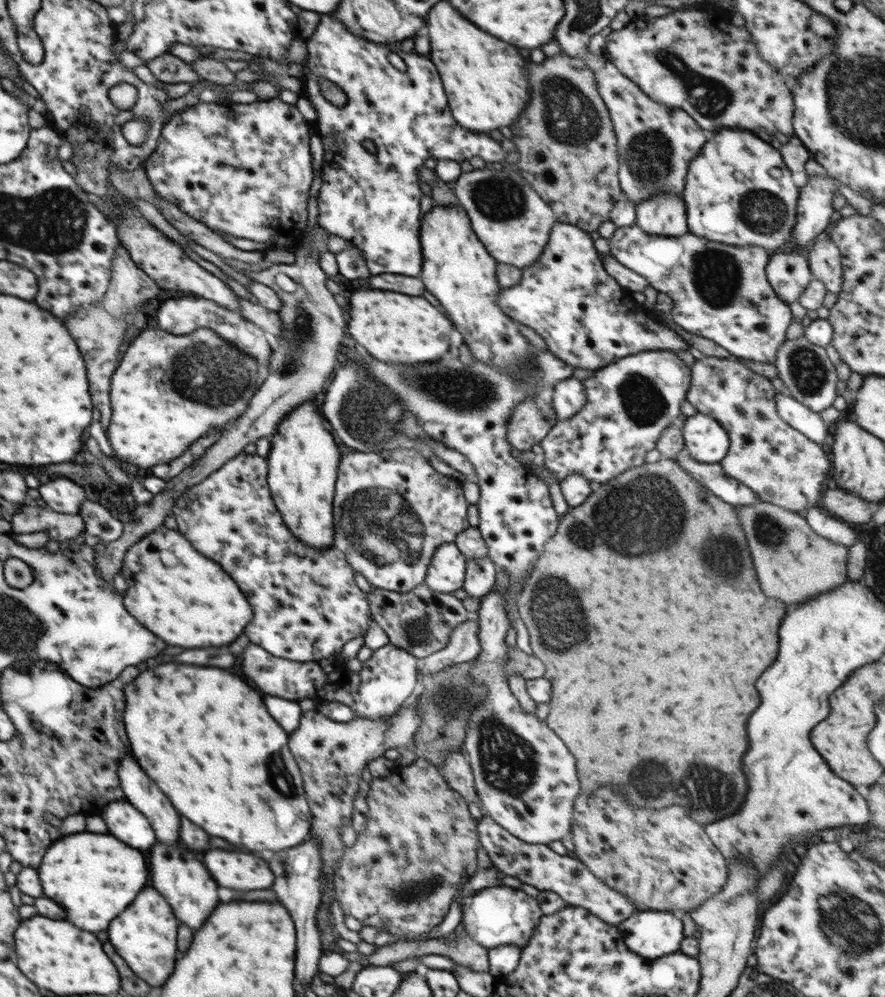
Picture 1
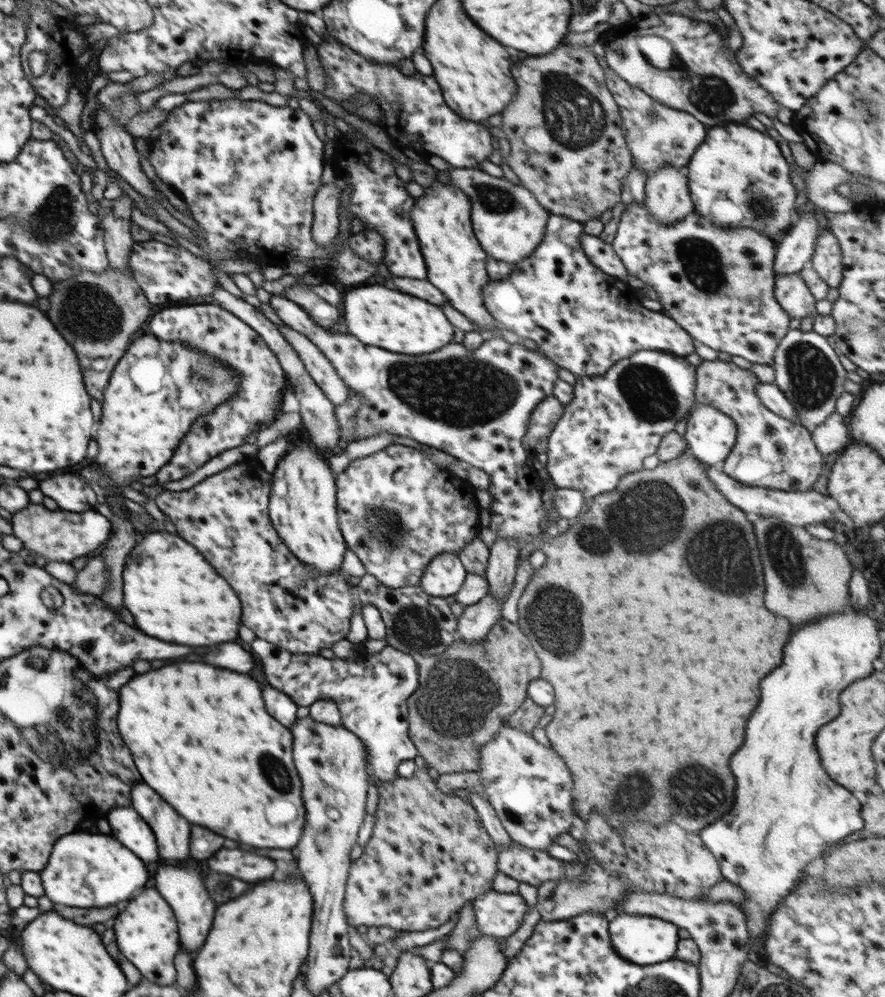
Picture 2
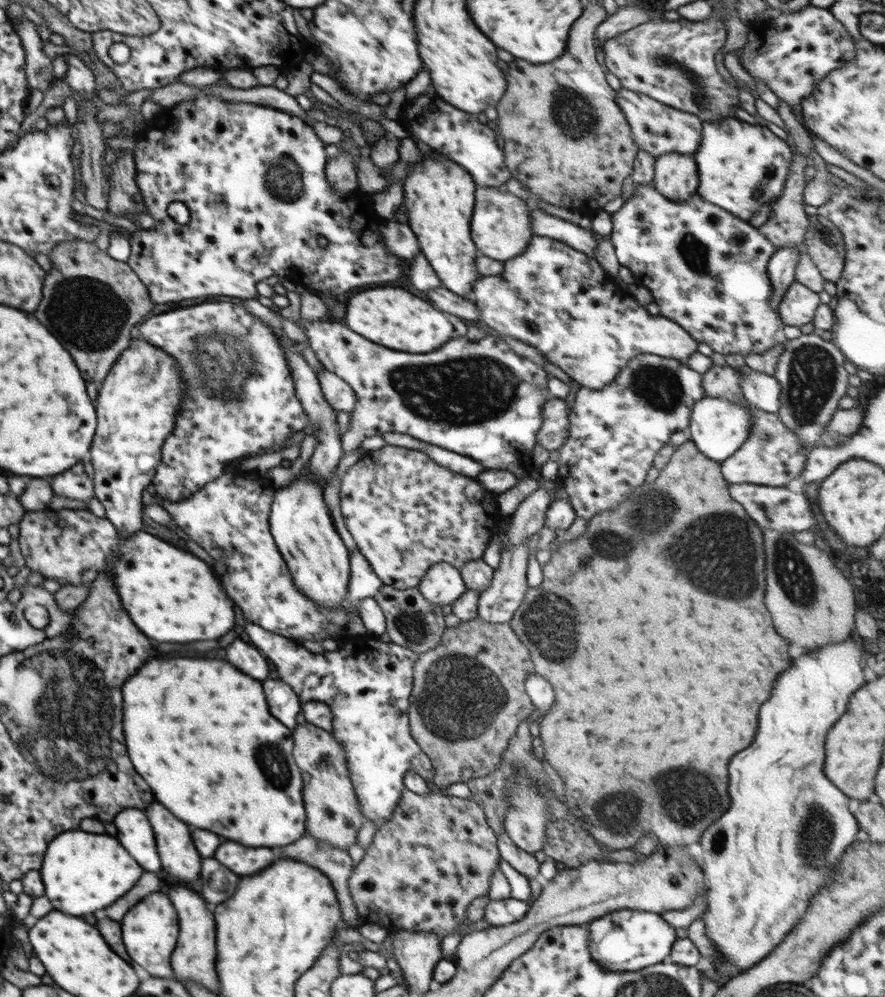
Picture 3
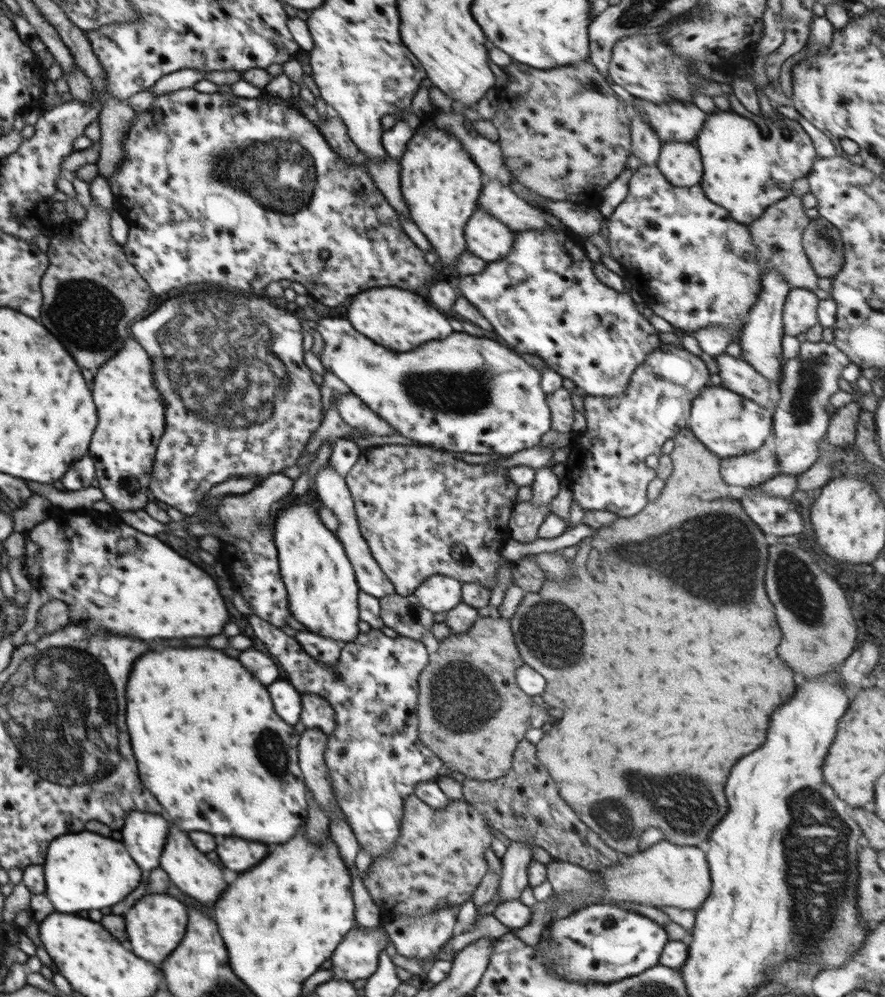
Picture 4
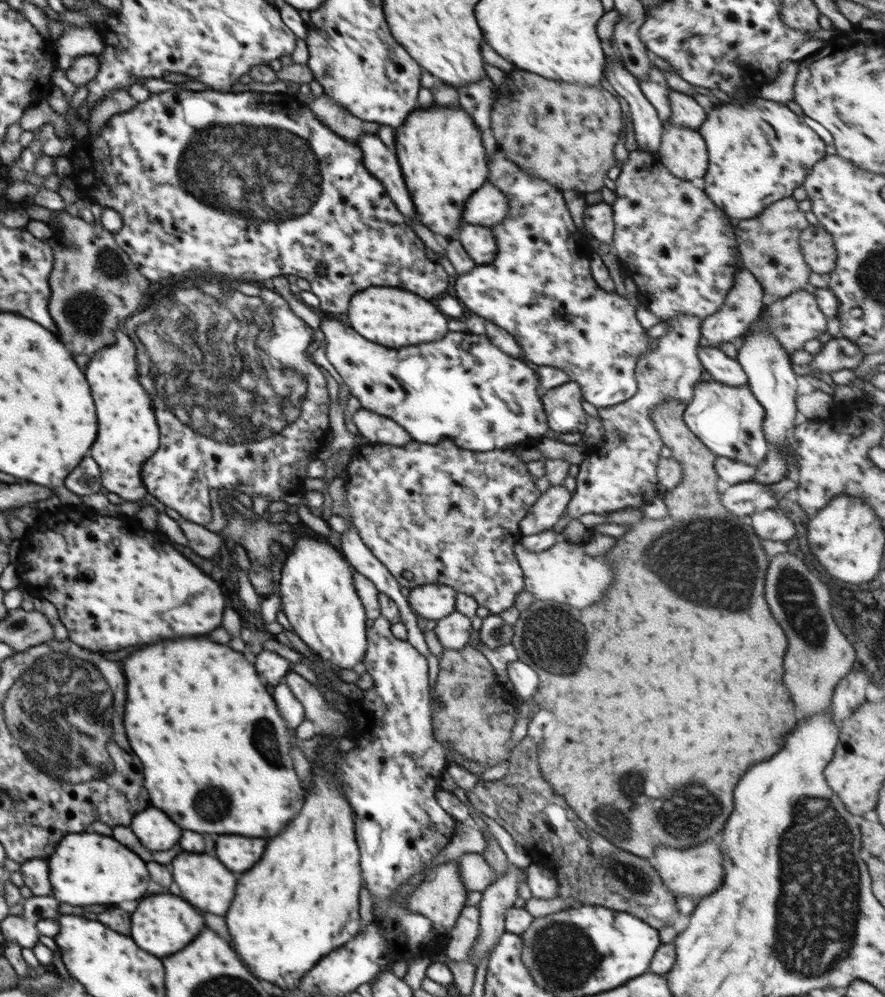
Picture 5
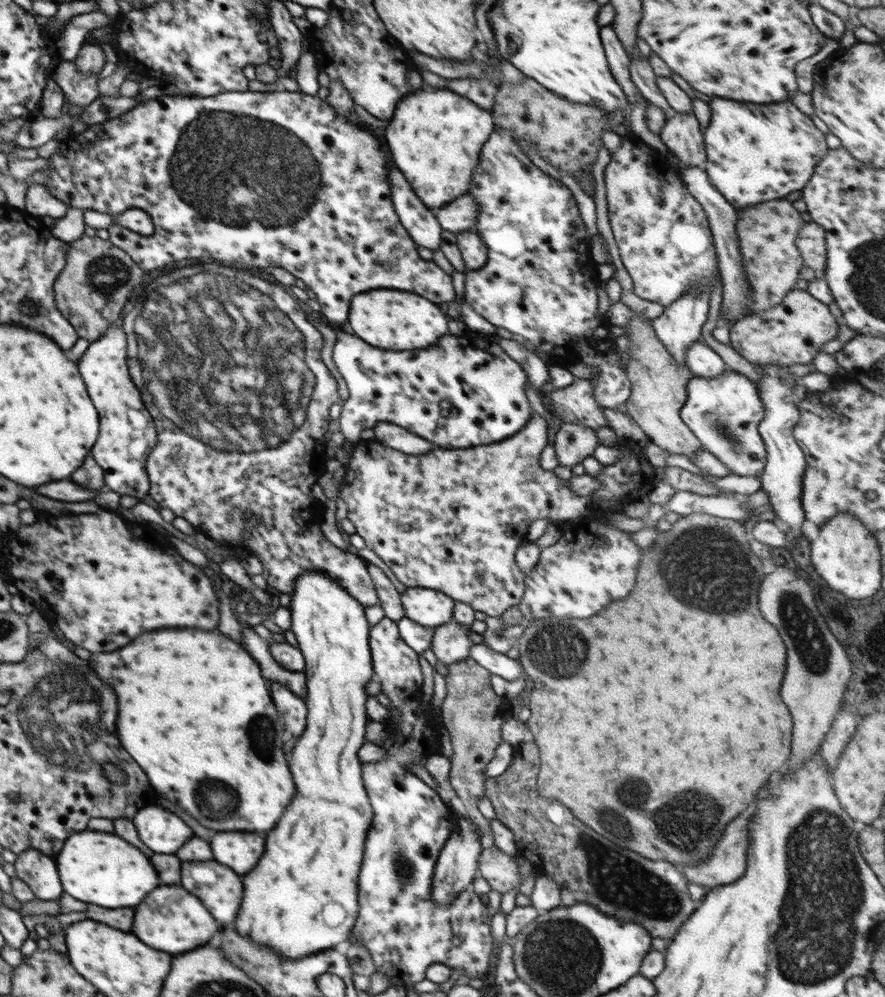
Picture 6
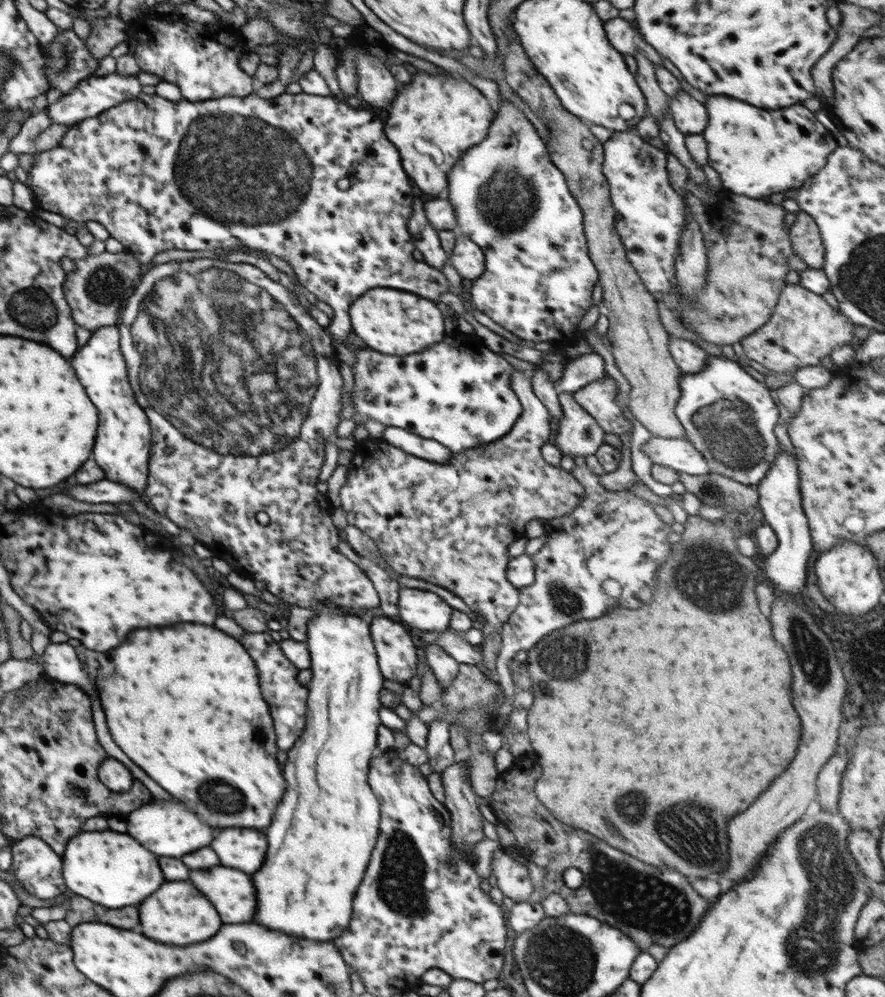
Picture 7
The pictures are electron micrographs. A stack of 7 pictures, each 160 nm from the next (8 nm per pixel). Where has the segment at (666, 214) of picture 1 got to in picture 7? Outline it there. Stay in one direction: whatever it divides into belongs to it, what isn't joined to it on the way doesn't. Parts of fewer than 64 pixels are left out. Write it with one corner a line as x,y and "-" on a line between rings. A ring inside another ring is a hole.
680,88
678,95
670,98
669,106
676,129
684,136
700,134
706,129
708,112
705,104
692,98
684,89

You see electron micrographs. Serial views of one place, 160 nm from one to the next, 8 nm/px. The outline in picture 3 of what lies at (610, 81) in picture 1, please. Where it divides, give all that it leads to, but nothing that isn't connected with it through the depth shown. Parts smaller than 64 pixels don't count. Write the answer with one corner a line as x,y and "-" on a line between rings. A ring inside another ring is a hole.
624,88
615,92
616,101
631,127
636,146
642,152
657,159
662,155
676,152
680,156
694,156
702,140
703,122
698,116
683,112
681,109
666,107
648,96
631,92

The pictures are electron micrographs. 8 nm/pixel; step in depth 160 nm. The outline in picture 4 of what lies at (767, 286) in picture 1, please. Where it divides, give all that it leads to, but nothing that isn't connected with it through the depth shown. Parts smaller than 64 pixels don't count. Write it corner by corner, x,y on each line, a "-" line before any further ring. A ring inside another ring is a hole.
641,164
628,181
628,194
607,218
606,240
611,256
622,267
630,268
638,278
652,278
662,282
664,294
654,296
653,313
664,318
674,328
686,334
710,325
728,327
734,331
733,342
739,342
746,318
761,291
764,274
758,264
758,249
748,226
734,221
729,212
714,204
698,184
674,186
657,165

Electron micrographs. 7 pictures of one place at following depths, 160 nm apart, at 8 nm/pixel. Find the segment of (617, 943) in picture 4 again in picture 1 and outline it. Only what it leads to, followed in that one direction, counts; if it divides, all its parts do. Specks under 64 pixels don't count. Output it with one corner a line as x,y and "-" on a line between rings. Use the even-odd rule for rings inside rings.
640,910
617,929
632,952
650,959
678,952
685,937
681,915
670,911

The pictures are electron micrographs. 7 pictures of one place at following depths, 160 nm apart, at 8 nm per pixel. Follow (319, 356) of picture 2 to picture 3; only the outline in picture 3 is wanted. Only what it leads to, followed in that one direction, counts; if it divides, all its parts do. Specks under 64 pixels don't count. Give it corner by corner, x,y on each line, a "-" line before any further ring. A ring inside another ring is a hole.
323,368
317,374
321,391
325,396
326,402
337,412
353,412
356,404
356,395
351,386
344,382
342,378
336,376
329,369

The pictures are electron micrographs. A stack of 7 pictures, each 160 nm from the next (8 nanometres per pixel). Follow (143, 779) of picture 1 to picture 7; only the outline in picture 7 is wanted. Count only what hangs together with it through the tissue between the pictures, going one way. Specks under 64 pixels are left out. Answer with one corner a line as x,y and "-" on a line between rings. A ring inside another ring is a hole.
216,866
210,870
192,870
190,880
216,906
224,924
254,920
258,902
248,874

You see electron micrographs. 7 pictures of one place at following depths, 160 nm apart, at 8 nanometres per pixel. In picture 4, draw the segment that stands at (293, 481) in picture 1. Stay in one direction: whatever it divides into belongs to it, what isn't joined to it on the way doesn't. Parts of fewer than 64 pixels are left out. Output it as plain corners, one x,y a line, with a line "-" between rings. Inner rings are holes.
298,500
290,501
276,508
273,524
280,573
284,585
286,585
288,601
290,601
290,614
312,634
334,640
338,644
340,642
348,644
356,640
360,634
358,622
361,618
359,617
358,596
361,591
358,588
352,564
337,535
320,521
312,504
300,503

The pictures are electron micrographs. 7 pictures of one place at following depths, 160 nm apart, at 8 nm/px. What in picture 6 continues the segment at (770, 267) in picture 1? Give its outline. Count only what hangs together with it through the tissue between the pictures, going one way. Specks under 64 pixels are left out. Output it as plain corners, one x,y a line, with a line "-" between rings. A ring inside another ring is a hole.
792,289
774,308
767,308
762,314
752,314
740,318
730,326
731,346
757,366
811,364
820,347
836,339
839,324
828,305
814,298
807,290

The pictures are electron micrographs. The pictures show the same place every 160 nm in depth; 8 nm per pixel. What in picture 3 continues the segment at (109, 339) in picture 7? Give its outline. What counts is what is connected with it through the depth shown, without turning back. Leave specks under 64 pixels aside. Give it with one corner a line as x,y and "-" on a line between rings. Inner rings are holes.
132,339
132,344
110,368
106,380
98,390
96,414
98,428
92,448
92,466
94,467
93,488
95,497
103,504
106,518
117,528
118,534
125,539
131,534
144,530
142,522
142,492
152,482
157,466
161,461
160,450
168,434
174,430
174,416
180,412
182,384
178,364
171,354
162,352
153,344
142,339

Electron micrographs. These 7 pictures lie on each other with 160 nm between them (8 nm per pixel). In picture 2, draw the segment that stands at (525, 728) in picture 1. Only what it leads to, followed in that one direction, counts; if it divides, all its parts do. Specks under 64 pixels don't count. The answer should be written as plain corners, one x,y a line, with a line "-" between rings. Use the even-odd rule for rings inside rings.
510,539
496,540
489,547
489,562
485,578
489,584
489,591
500,602
510,595
515,583
518,554
521,548
-
507,720
495,738
482,747
479,765
481,768
477,771
483,778
486,798
514,843
534,850
547,850
554,840
570,833
575,818
573,780
552,746
544,747
532,734
514,728

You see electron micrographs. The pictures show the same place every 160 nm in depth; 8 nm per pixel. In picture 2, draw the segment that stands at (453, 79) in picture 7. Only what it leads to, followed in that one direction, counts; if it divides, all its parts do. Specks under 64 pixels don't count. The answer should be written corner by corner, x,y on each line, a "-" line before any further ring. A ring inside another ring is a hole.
434,181
424,188
424,194
414,198
411,210
412,225
423,254
428,280
448,298
476,326
485,338
500,336
499,322
487,311
482,287
491,281
485,260
489,257
475,237
471,222
471,202
468,195
456,185

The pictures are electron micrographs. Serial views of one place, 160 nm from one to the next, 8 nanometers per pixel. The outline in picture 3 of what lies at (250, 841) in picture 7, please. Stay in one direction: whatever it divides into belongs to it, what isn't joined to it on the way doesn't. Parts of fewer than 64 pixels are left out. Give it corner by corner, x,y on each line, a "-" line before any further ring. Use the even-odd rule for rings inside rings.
236,842
220,844
214,858
242,876
256,874
274,862
274,854
270,848
246,848

